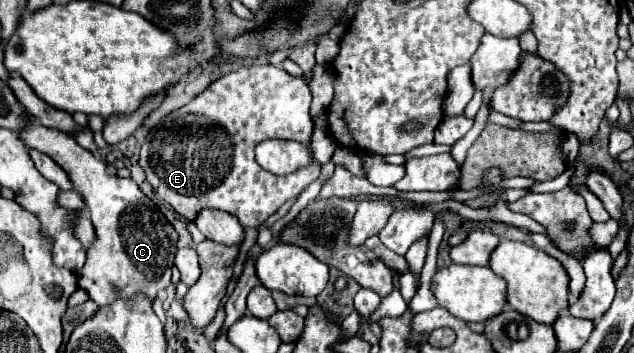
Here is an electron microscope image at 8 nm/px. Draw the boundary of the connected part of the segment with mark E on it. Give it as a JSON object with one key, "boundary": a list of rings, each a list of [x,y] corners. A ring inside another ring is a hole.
{"boundary":[[[252,65],[230,71],[228,75],[210,83],[206,91],[194,97],[188,105],[168,113],[156,127],[148,131],[146,143],[140,149],[140,165],[146,171],[146,179],[154,187],[156,195],[170,203],[186,219],[194,219],[202,207],[214,207],[228,211],[244,227],[256,227],[274,215],[286,201],[296,199],[314,179],[320,175],[320,163],[312,163],[302,171],[278,177],[262,169],[254,159],[254,147],[266,139],[294,139],[310,143],[312,119],[310,119],[310,89],[302,77],[292,77],[284,69],[274,65]]]}

